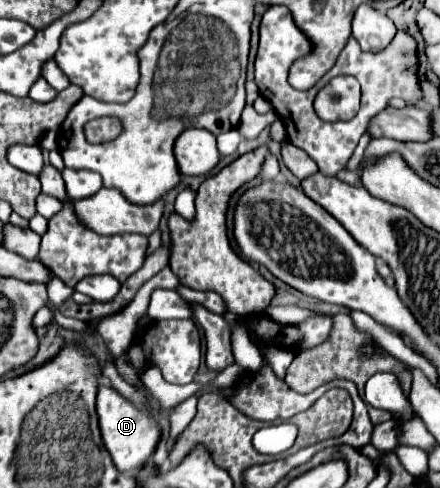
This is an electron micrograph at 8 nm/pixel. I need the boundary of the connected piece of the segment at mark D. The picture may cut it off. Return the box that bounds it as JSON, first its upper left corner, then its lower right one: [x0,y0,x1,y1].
[97,384,161,472]

